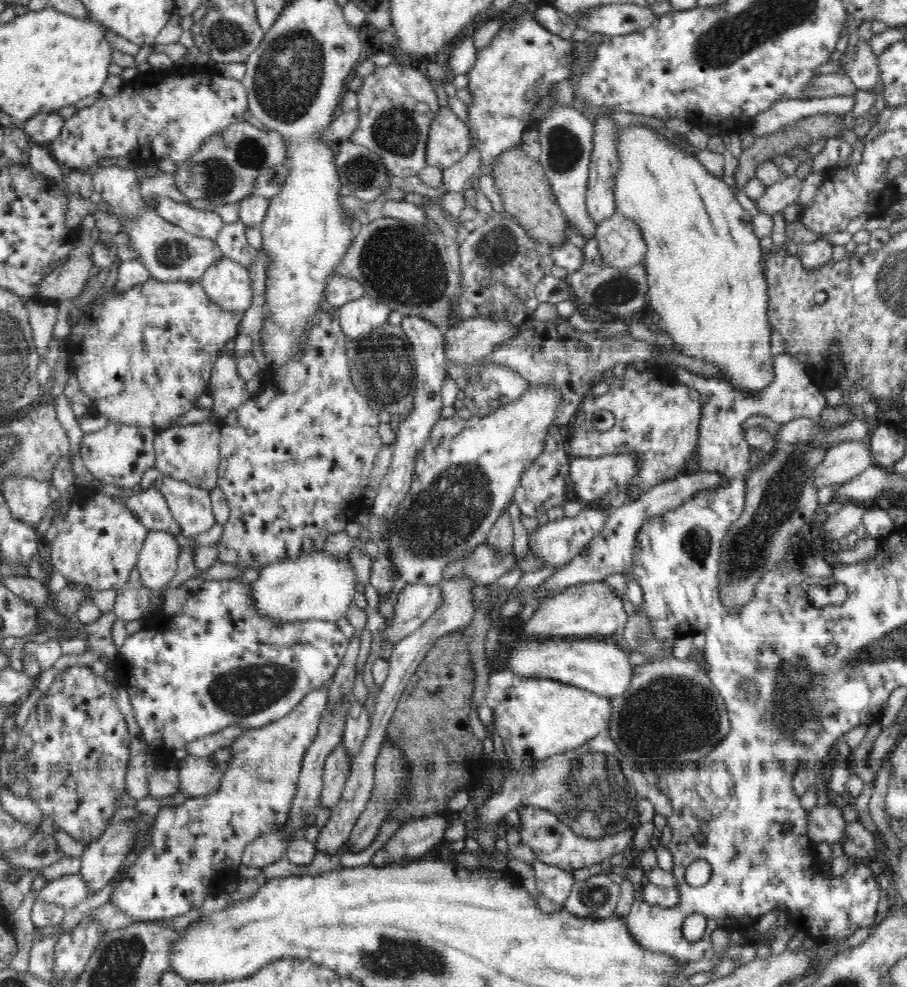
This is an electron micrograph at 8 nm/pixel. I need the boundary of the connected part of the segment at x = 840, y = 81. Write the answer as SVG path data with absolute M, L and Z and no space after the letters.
M827 73L813 76L805 94L823 99L831 96L854 96L857 90L847 73Z

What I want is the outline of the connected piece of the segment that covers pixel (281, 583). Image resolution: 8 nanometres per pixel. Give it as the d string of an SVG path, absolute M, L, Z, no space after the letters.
M319 550L266 565L258 579L250 584L252 610L270 617L274 624L310 619L335 621L344 617L354 604L357 593L354 586L359 583L356 569L348 560L348 555L334 557Z

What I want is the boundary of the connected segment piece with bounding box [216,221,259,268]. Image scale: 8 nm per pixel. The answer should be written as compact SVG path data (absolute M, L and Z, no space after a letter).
M242 222L224 223L216 238L217 245L224 253L224 257L231 258L242 267L250 268L258 258L258 249L254 249L248 241Z

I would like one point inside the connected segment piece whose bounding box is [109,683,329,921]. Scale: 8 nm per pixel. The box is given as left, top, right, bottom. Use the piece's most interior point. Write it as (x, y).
(194, 850)

